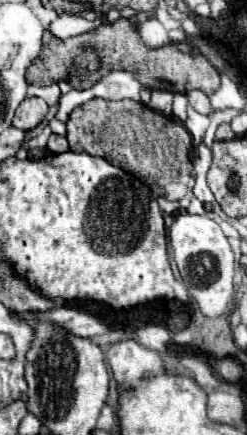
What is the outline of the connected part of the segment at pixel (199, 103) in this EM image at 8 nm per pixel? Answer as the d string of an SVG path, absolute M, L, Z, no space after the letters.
M193 91L193 93L189 93L189 97L191 97L189 101L191 101L191 105L195 107L195 111L199 111L199 113L203 113L203 115L209 115L209 113L213 111L209 97L203 95L201 91Z

